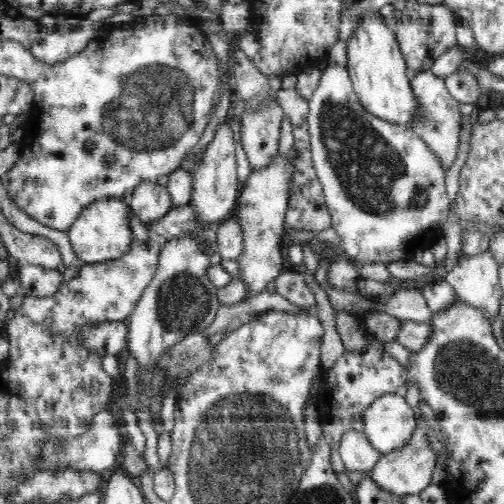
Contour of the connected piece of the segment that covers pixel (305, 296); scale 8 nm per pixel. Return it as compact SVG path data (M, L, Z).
M288 268L275 278L276 292L288 299L290 303L301 307L312 307L316 304L315 295L304 280L304 273L297 268Z

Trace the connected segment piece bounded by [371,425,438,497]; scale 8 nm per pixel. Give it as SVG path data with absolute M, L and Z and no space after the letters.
M414 428L410 440L402 448L383 454L381 460L372 468L372 481L376 487L396 496L420 495L420 493L431 483L433 471L436 469L437 454L434 453L430 443L426 439L424 430Z

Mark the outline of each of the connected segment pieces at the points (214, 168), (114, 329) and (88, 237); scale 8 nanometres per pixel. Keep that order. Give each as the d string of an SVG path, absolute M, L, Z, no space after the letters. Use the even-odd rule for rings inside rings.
M228 122L218 128L214 139L209 142L198 162L198 170L192 174L192 192L188 205L198 213L198 227L202 223L224 221L234 215L238 200L238 174L236 173L236 157L234 154L234 136Z
M104 322L84 324L80 333L80 344L88 351L101 357L117 356L127 348L128 326L125 322Z
M109 197L92 202L80 212L74 224L67 231L72 248L80 261L84 264L106 263L110 260L117 260L130 250L130 246L134 241L132 229L130 229L130 217L128 217L130 210L127 198Z

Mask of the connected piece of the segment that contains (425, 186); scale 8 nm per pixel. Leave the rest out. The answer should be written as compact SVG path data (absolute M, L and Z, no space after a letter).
M329 63L322 73L320 82L315 88L315 91L310 96L309 100L309 112L307 114L307 124L309 127L309 138L311 142L311 157L312 162L317 172L317 177L322 183L323 191L325 194L325 201L327 209L331 215L331 228L336 230L337 235L341 240L340 254L346 259L358 260L361 265L374 265L383 264L389 265L393 262L407 262L414 260L414 252L416 250L426 250L434 246L440 239L444 238L442 233L442 225L448 218L450 212L450 200L448 199L448 192L444 182L446 182L445 172L442 169L442 163L440 159L436 157L436 153L432 149L428 148L428 143L419 138L410 127L404 127L404 125L396 126L386 121L380 121L378 117L370 114L356 96L353 91L352 81L348 76L347 70L336 64Z

